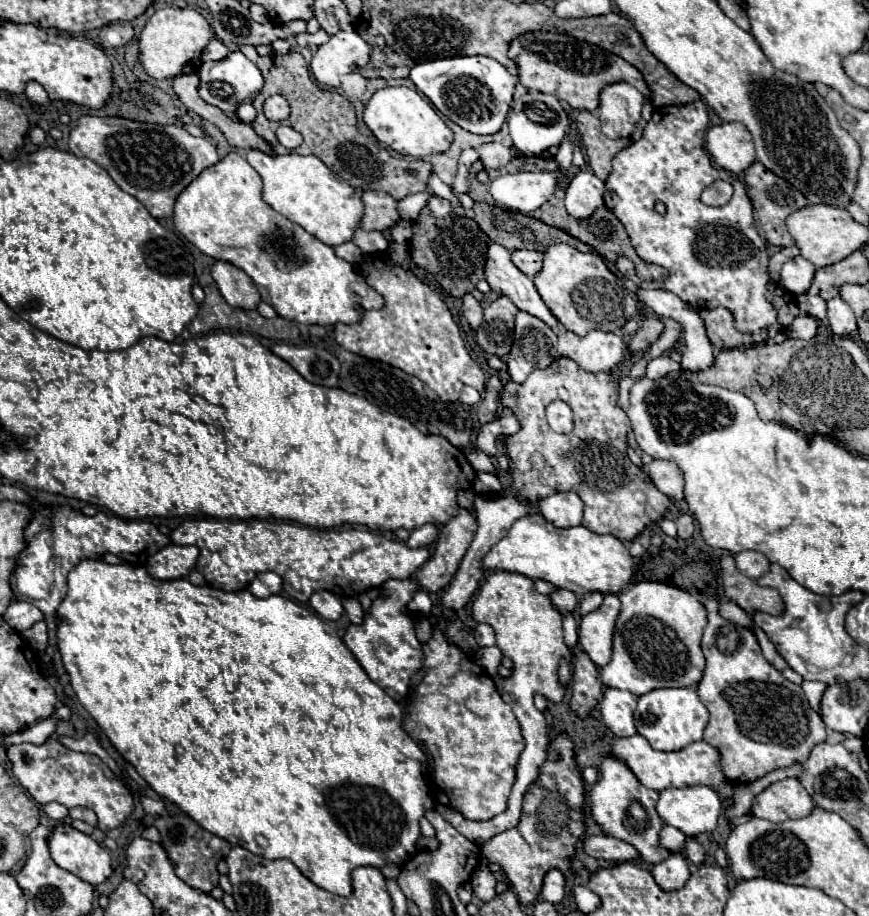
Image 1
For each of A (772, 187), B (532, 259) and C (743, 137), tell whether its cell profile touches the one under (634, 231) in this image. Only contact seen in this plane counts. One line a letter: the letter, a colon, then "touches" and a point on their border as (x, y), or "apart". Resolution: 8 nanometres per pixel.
A: touches (747, 194)
B: apart
C: touches (713, 159)

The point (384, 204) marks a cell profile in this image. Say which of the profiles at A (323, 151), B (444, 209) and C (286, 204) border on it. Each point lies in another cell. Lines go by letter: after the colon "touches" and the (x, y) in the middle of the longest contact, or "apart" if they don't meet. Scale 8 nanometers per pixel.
A: touches (384, 192)
B: apart
C: touches (363, 208)

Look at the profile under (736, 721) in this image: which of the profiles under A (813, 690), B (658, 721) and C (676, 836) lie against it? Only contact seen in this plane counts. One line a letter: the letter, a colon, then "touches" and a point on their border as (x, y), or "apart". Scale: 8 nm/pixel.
A: touches (807, 700)
B: touches (706, 710)
C: apart

